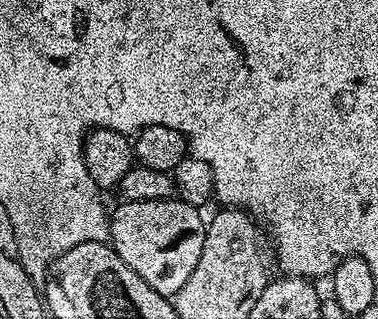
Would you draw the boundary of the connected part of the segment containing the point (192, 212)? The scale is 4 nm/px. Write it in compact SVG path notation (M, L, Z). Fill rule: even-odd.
M179 198L164 199L163 201L131 201L130 203L118 202L118 207L111 211L109 220L108 242L115 253L123 257L123 265L127 269L135 269L155 293L172 297L187 285L191 273L195 273L195 265L199 265L199 253L205 248L206 220L201 220L202 212L196 207L187 205Z

